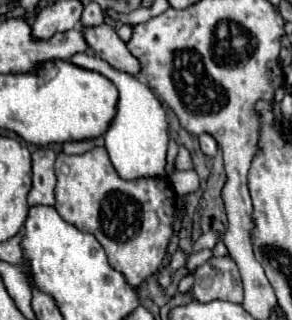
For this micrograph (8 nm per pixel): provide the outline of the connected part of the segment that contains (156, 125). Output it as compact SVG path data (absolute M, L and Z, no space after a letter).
M77 53L69 61L81 69L89 69L105 75L119 89L117 115L105 133L105 149L119 177L127 181L135 181L141 177L167 177L167 171L165 171L167 141L169 141L167 119L165 119L165 109L161 107L153 91L143 83L139 83L137 77L109 67L109 63L105 63L103 59L97 59L91 53Z

